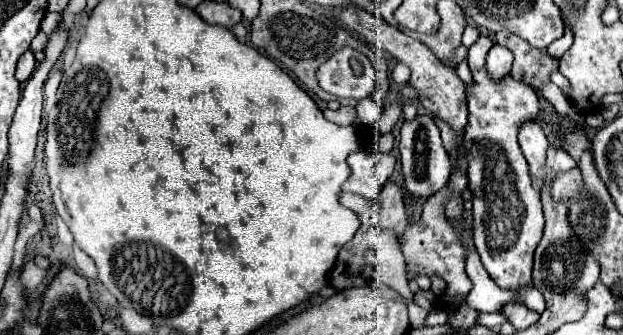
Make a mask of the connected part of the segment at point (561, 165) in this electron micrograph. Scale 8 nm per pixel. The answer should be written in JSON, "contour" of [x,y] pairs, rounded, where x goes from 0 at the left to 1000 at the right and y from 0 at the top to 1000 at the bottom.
{"contour":[[[881,439],[881,445],[878,445],[878,493],[881,493],[888,510],[910,510],[910,504],[926,499],[923,481],[917,475],[917,463],[910,463],[910,451],[894,445],[894,439]]]}

